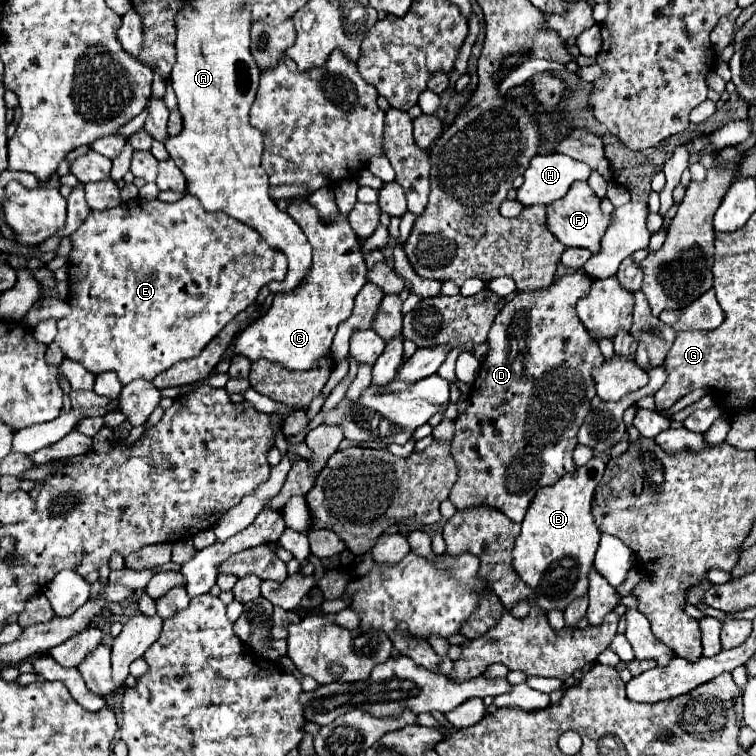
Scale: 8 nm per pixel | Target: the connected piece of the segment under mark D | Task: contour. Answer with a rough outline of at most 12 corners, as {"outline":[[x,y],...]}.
{"outline":[[591,277],[495,317],[451,455],[457,509],[521,523],[573,473]]}

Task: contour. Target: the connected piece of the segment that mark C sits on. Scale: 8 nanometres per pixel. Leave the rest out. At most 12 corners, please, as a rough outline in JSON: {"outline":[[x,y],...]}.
{"outline":[[287,213],[313,247],[297,291],[241,331],[233,355],[315,369],[367,283],[339,213]]}

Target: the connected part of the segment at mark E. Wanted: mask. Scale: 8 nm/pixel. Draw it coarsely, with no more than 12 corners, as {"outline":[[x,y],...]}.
{"outline":[[175,203],[89,211],[55,343],[151,381],[287,273]]}

